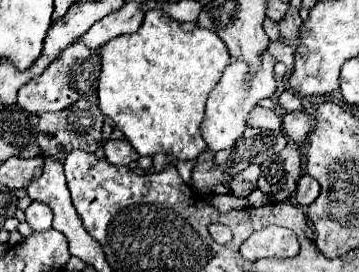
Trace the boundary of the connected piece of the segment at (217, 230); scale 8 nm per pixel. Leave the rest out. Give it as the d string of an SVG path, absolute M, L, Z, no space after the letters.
M213 223L213 225L209 227L209 233L211 233L211 237L213 237L217 243L229 243L229 241L231 241L231 229L225 227L225 225Z

